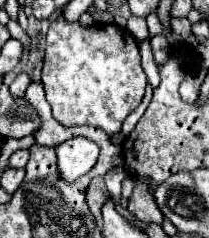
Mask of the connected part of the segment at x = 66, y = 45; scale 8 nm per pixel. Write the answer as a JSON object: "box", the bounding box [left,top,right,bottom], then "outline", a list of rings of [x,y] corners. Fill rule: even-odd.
{"box":[41,17,147,135],"outline":[[[61,17],[55,19],[47,31],[41,81],[53,117],[63,127],[93,125],[107,135],[121,131],[125,117],[143,101],[147,85],[137,41],[127,29],[121,29],[115,23],[81,27],[79,23],[65,23]]]}

